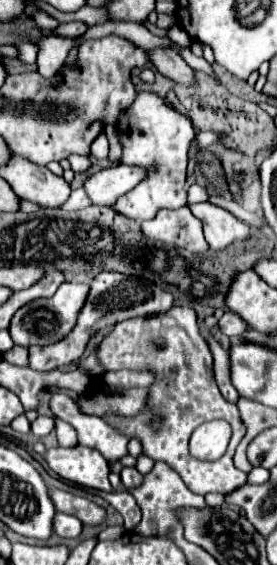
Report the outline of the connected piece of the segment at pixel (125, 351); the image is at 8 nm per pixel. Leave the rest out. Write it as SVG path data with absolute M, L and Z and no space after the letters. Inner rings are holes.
M174 306L164 314L146 316L124 320L114 326L114 330L104 338L100 360L106 370L150 370L156 374L156 384L150 386L150 398L144 412L136 418L122 418L122 416L104 416L106 422L116 424L122 428L130 438L140 438L144 446L144 454L152 460L164 460L170 464L182 480L196 494L206 496L208 492L217 492L224 495L246 484L247 473L238 470L232 464L232 456L236 446L246 434L246 426L240 418L238 406L224 400L212 370L212 352L208 342L202 338L196 322L196 312L188 306ZM160 414L162 428L160 432L152 430L154 416ZM224 419L230 422L234 434L226 454L216 462L196 460L189 452L188 440L195 428L203 422Z

